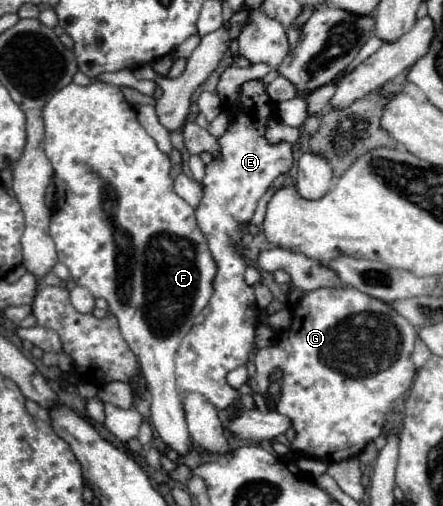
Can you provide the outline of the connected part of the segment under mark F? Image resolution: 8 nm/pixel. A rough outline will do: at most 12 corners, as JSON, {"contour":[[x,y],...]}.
{"contour":[[119,86],[45,104],[49,234],[191,446],[175,354],[217,264]]}

